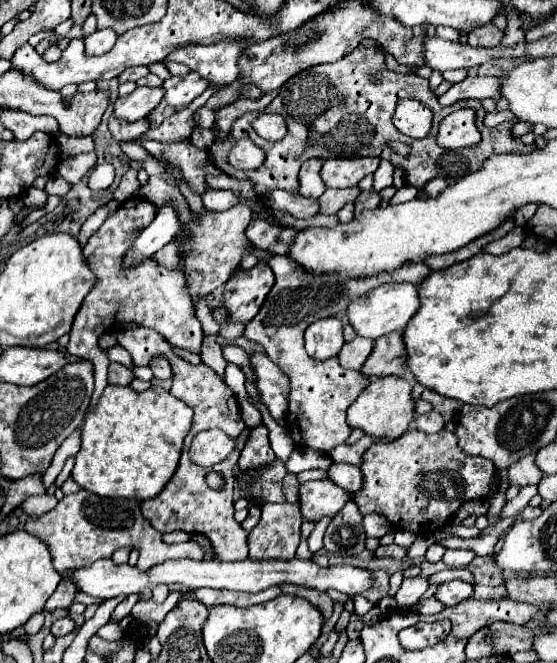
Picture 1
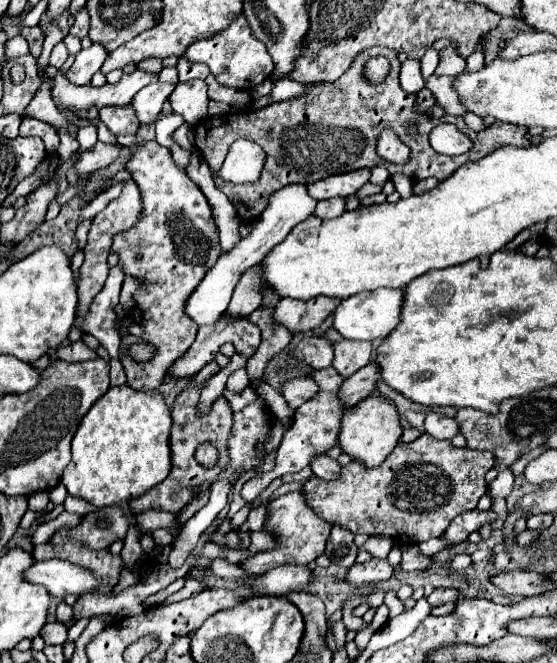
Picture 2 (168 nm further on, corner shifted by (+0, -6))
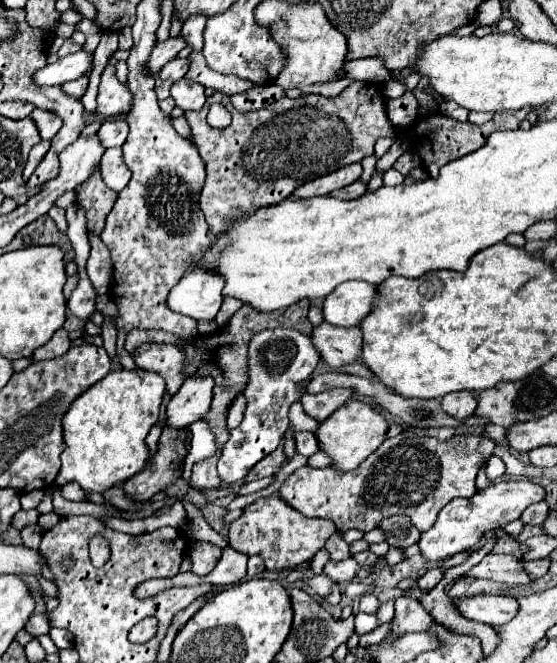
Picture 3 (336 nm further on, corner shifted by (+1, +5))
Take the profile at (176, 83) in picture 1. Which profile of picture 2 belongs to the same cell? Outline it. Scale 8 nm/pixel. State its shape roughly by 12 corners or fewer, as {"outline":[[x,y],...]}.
{"outline":[[204,80],[178,82],[172,110],[192,126],[206,118]]}

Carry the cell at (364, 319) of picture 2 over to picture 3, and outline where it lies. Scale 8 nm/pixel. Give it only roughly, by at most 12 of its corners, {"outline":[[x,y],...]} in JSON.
{"outline":[[345,281],[323,301],[325,321],[355,327],[377,285]]}

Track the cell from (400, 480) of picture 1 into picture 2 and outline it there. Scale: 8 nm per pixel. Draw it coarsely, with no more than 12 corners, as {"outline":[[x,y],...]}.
{"outline":[[422,434],[312,476],[316,516],[414,544],[488,492],[492,452]]}

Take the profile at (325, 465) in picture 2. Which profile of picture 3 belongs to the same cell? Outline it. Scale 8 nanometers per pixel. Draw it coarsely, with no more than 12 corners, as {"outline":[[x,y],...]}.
{"outline":[[295,431],[297,453],[311,457],[321,451],[313,433]]}

